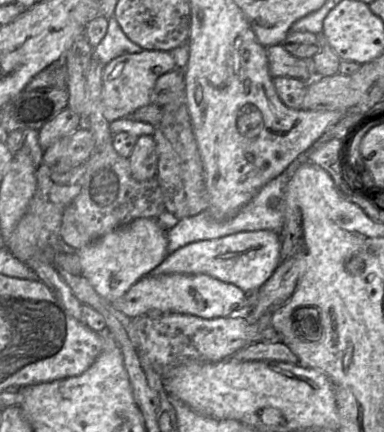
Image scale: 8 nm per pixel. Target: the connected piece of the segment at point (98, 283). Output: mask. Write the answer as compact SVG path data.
M137 218L77 249L76 254L80 259L82 275L99 295L113 302L165 260L169 255L167 246L167 231L156 219Z

